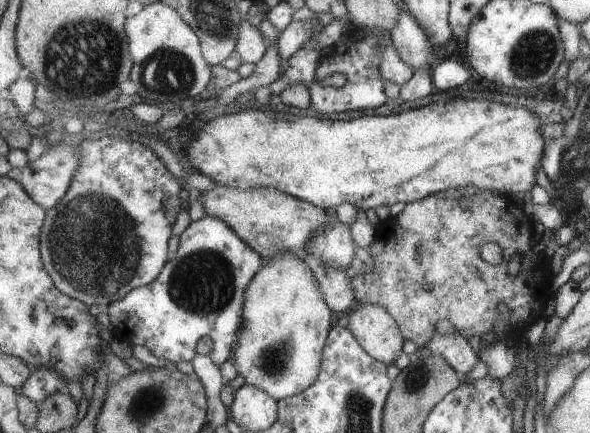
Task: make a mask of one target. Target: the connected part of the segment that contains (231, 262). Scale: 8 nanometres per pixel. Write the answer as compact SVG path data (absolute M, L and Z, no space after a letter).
M210 215L192 221L180 235L175 258L166 262L152 283L129 291L122 299L108 305L107 315L112 325L111 337L126 339L131 345L144 345L157 358L172 362L192 361L204 336L216 341L216 363L222 365L232 357L240 327L243 326L247 289L256 274L264 267L265 259L252 249L223 219Z

